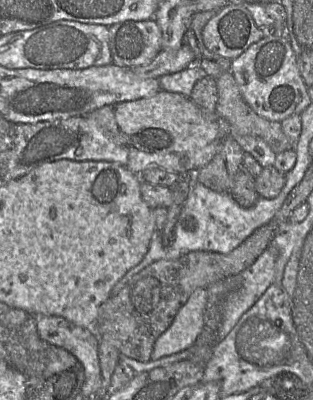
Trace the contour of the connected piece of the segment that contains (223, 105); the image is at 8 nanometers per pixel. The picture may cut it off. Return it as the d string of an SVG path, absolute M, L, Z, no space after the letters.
M232 71L223 73L216 81L216 112L230 124L234 132L262 138L276 154L294 146L283 132L281 122L258 115L247 104Z

